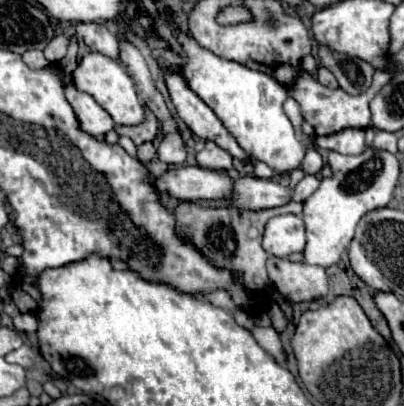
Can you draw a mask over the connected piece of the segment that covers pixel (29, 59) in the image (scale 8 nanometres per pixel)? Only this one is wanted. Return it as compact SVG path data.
M28 50L28 52L22 54L22 58L24 58L24 62L26 62L30 68L34 68L34 70L48 66L48 60L44 58L44 54L42 54L40 50Z

